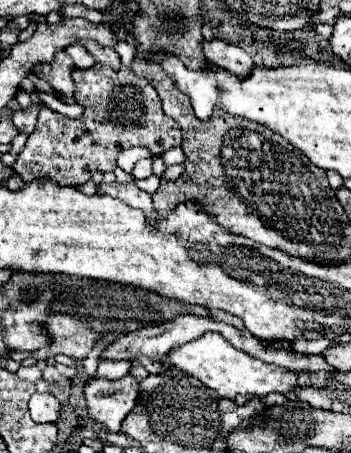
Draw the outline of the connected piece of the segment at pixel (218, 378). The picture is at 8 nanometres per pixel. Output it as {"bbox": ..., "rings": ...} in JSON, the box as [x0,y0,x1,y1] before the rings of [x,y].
{"bbox":[162,332,298,400],"rings":[[[206,332],[200,338],[174,348],[170,354],[166,354],[162,358],[162,366],[164,368],[176,366],[176,368],[200,378],[208,388],[216,390],[220,394],[220,398],[230,398],[230,400],[234,400],[238,394],[250,394],[250,396],[266,396],[272,392],[288,394],[290,390],[294,390],[298,386],[296,372],[292,372],[288,368],[280,368],[276,364],[262,362],[258,358],[252,358],[252,356],[244,354],[242,350],[236,350],[228,340],[224,340],[216,332]]]}

